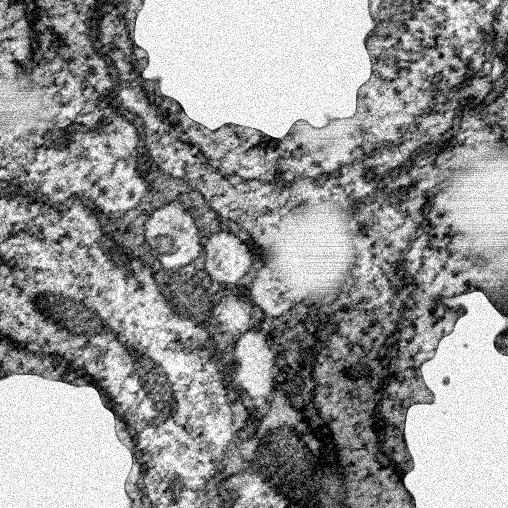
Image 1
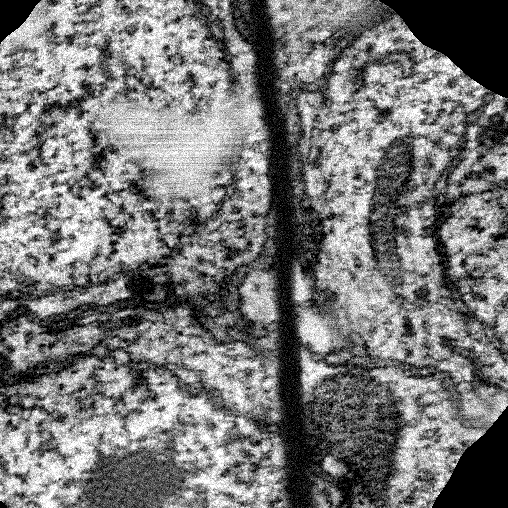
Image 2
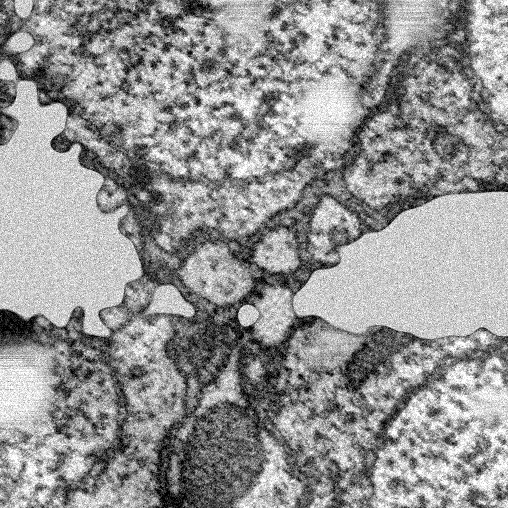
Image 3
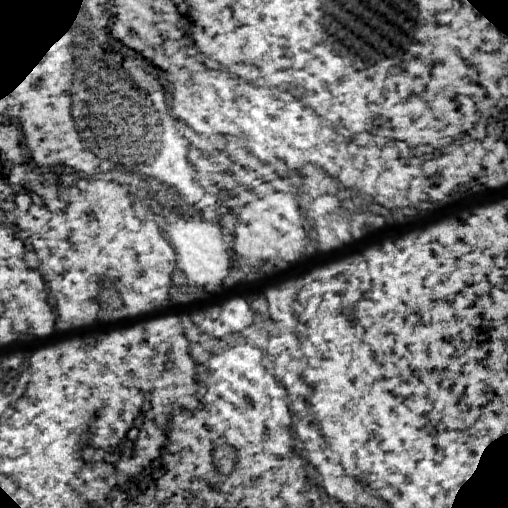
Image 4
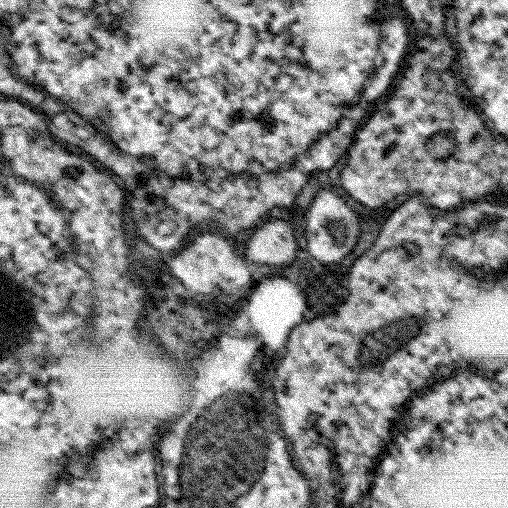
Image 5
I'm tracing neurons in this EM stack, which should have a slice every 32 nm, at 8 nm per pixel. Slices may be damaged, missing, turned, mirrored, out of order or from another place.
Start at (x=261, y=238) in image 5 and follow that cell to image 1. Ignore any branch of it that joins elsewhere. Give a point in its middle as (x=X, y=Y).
(x=227, y=259)

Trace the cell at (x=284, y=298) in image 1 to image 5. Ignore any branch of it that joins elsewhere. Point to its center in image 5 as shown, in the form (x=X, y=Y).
(x=209, y=267)

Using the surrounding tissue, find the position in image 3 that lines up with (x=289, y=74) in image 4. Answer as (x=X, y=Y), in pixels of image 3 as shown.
(x=80, y=346)

